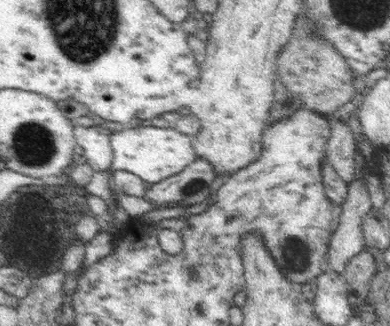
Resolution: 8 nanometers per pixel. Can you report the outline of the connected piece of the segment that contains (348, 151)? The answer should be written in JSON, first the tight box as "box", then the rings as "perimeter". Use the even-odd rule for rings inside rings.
{"box":[326,119,354,185],"perimeter":[[[334,119],[330,121],[332,135],[326,143],[326,161],[334,167],[338,177],[350,185],[354,181],[354,167],[352,166],[352,157],[354,155],[354,133],[348,123],[341,123]]]}

